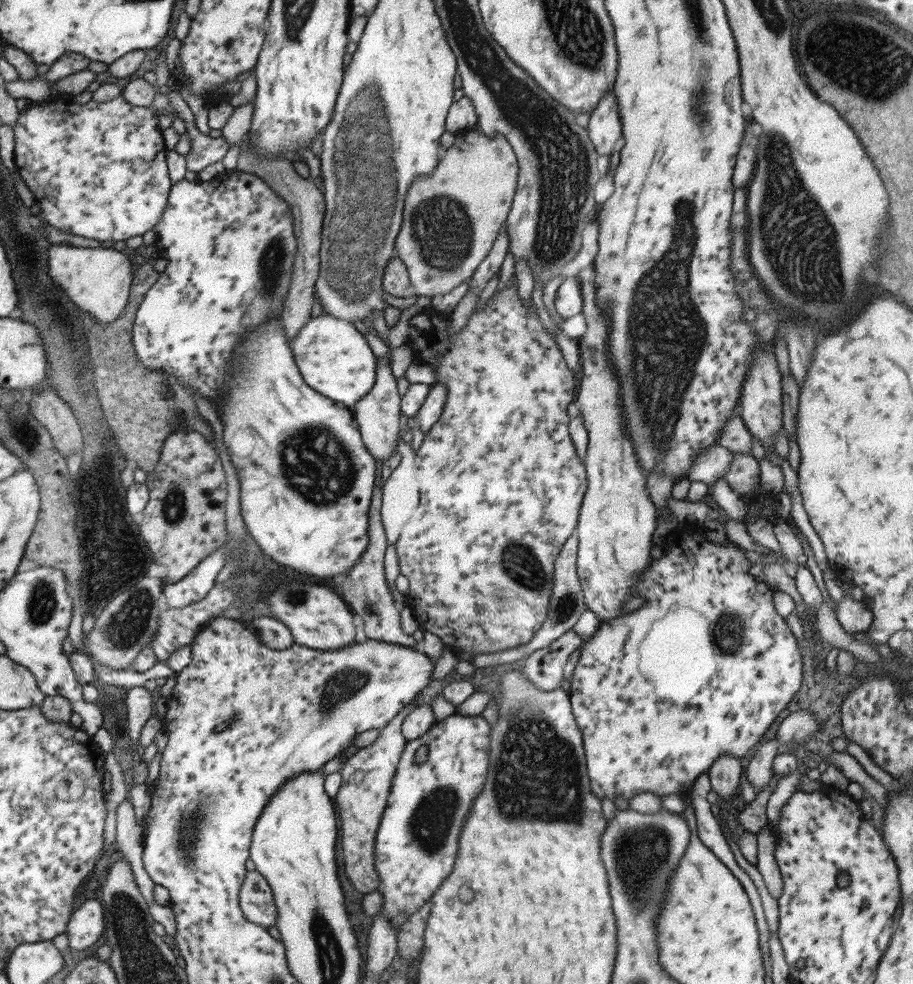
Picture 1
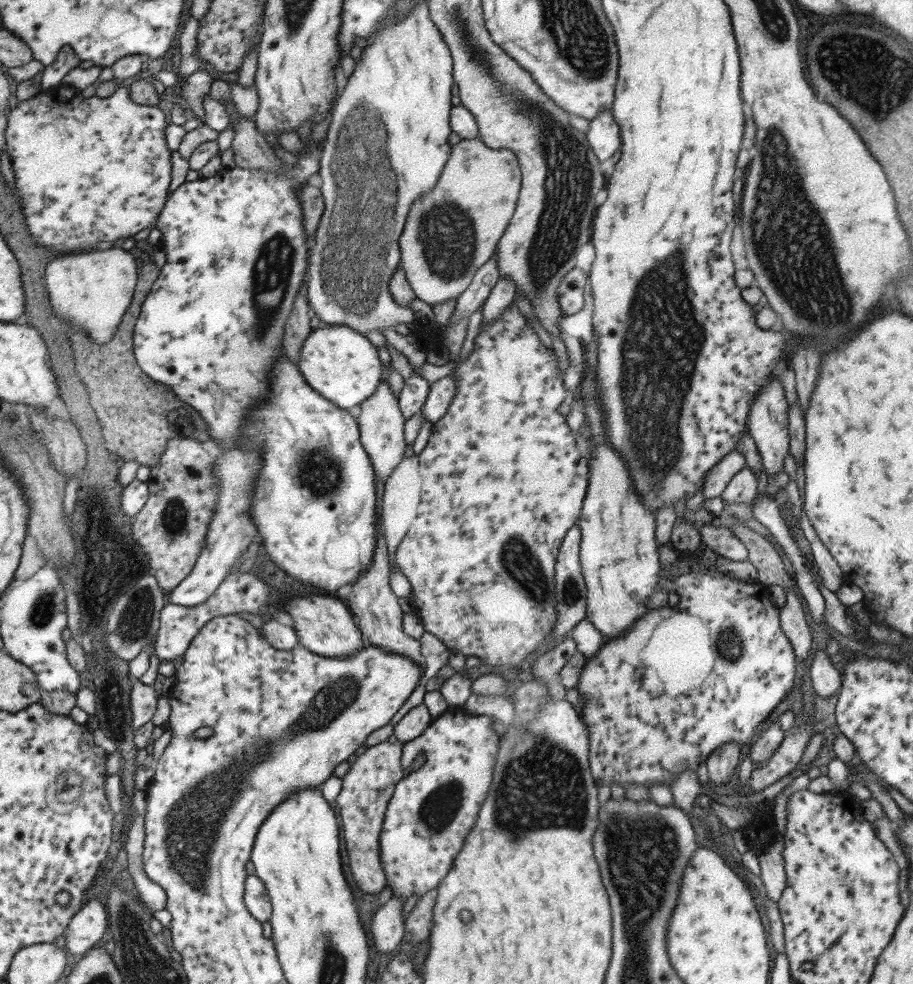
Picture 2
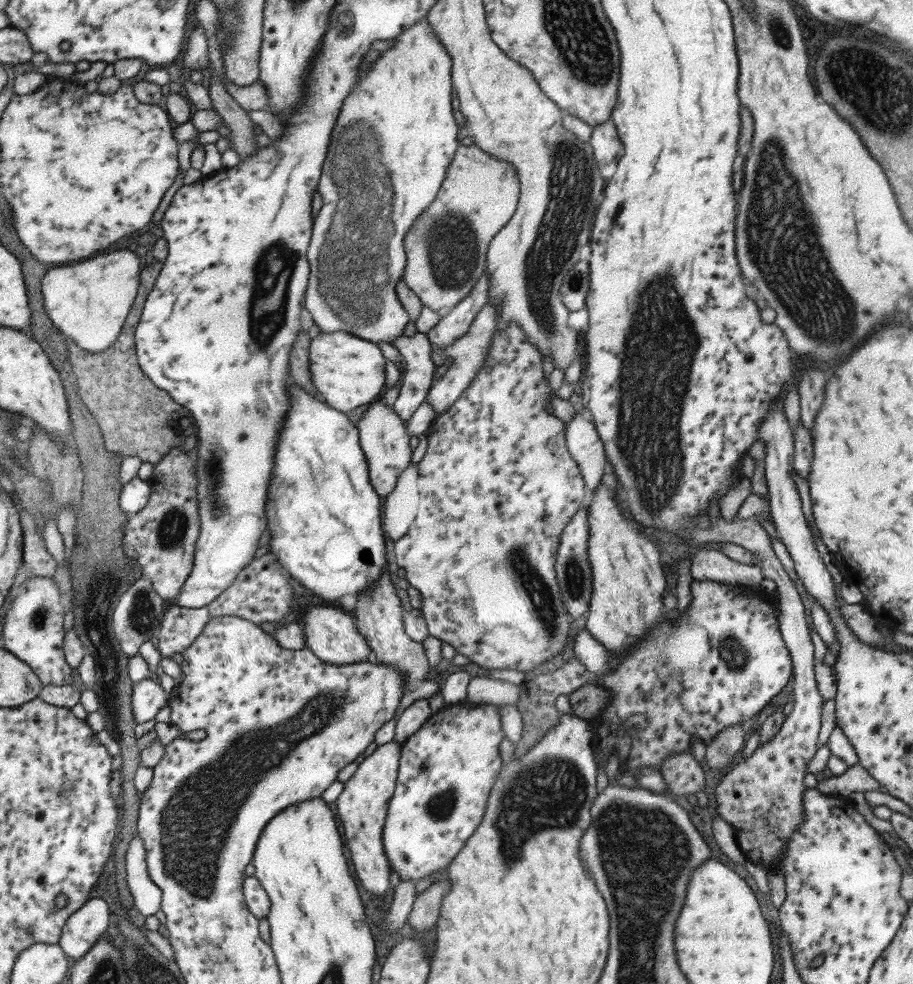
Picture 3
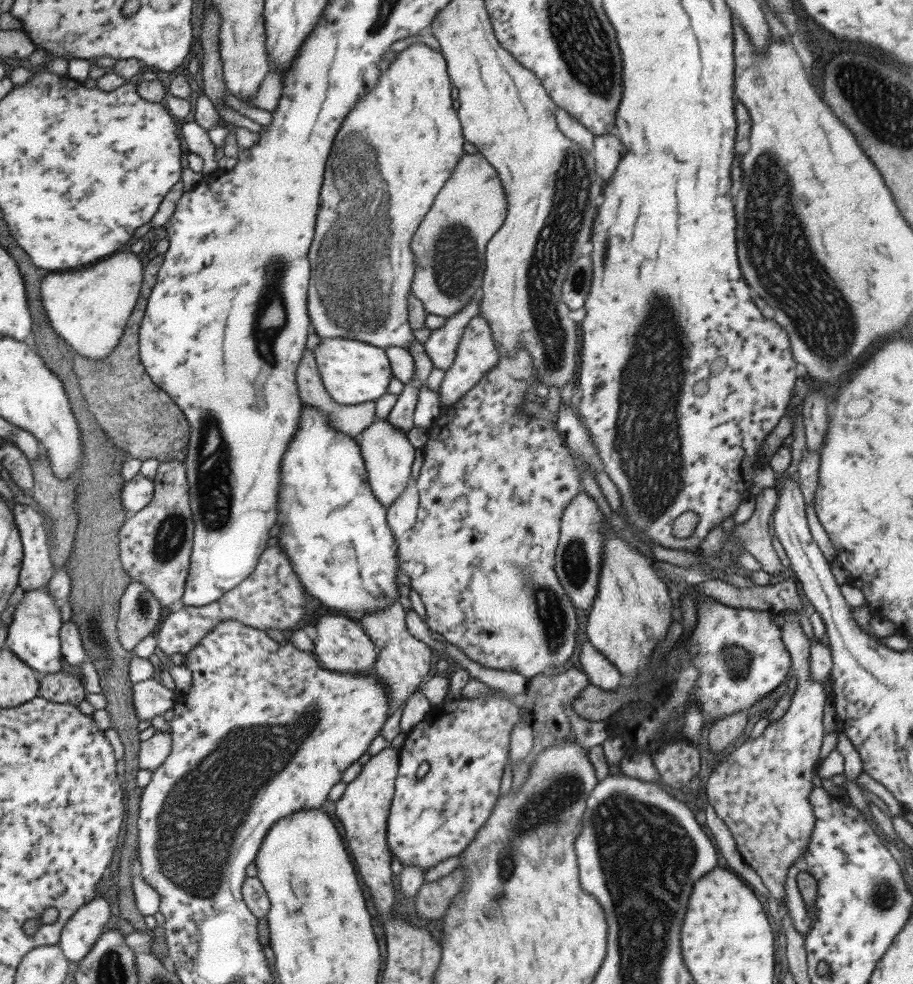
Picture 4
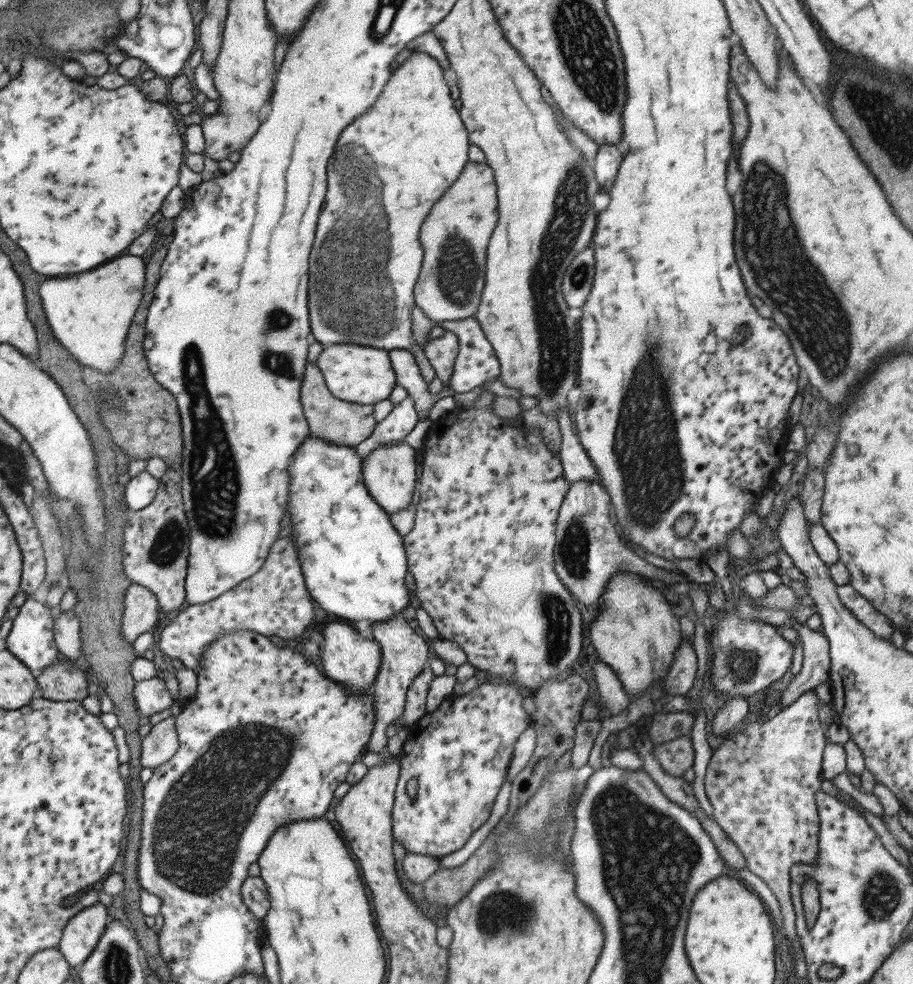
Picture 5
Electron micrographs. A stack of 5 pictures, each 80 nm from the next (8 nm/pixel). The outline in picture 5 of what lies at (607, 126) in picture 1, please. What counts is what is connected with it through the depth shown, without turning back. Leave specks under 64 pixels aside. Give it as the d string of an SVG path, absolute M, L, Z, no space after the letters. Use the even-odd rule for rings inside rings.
M611 143L600 144L595 158L592 160L592 169L595 180L600 184L601 190L607 191L615 178L617 169L624 153L622 145Z

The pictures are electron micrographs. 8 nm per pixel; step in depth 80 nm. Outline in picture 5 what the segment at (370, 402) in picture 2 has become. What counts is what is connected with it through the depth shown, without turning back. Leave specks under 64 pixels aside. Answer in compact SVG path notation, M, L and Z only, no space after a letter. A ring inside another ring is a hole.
M405 441L379 445L362 460L362 482L369 496L390 516L411 503L415 486L414 449Z

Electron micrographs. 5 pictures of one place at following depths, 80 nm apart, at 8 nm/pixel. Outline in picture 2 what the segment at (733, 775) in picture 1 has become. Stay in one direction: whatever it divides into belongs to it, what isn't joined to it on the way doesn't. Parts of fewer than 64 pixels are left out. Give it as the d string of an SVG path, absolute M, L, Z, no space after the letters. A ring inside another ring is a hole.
M727 742L725 745L713 750L713 753L707 755L705 759L708 780L713 785L727 784L729 778L735 772L735 766L738 766L739 752L741 745L738 742Z

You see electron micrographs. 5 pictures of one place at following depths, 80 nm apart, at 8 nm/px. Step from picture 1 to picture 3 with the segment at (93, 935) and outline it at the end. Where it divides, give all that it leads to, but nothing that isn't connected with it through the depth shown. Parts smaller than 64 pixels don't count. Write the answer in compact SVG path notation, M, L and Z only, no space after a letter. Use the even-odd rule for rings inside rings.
M95 897L70 916L60 944L68 956L82 959L100 941L111 923L109 904Z

